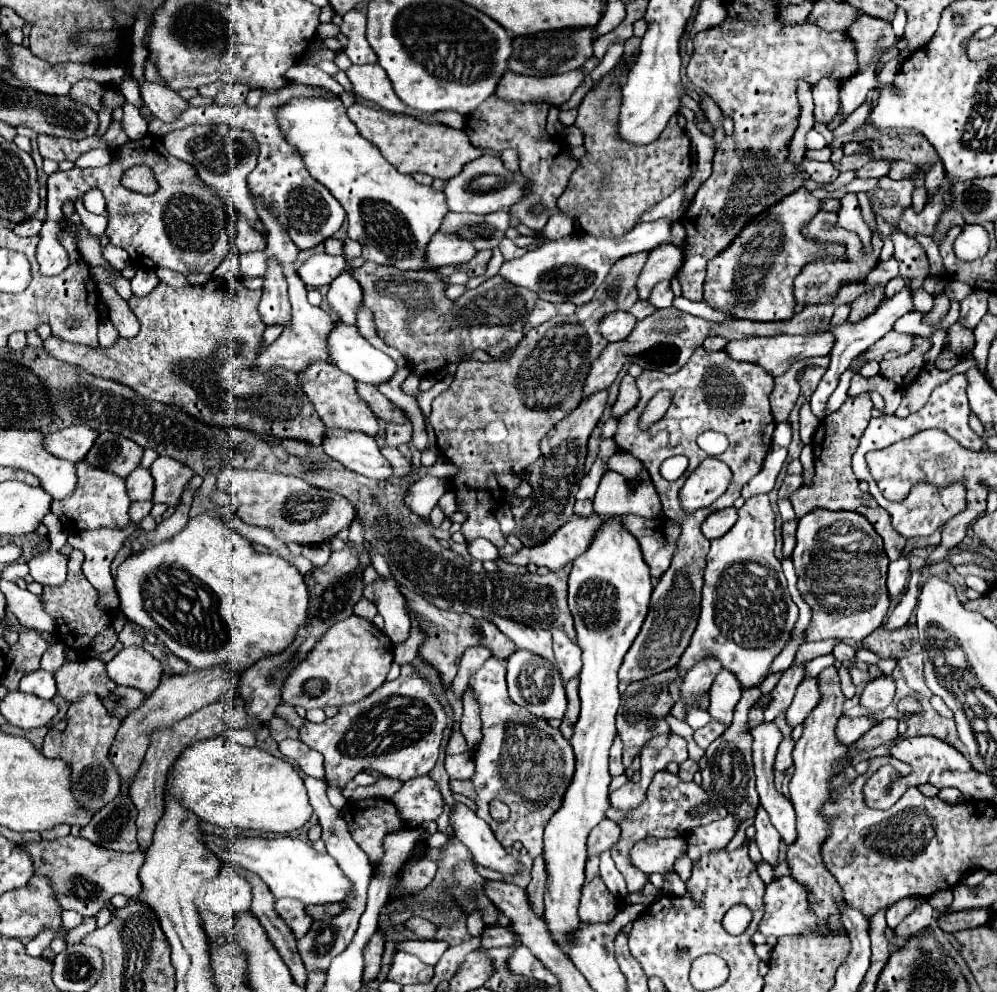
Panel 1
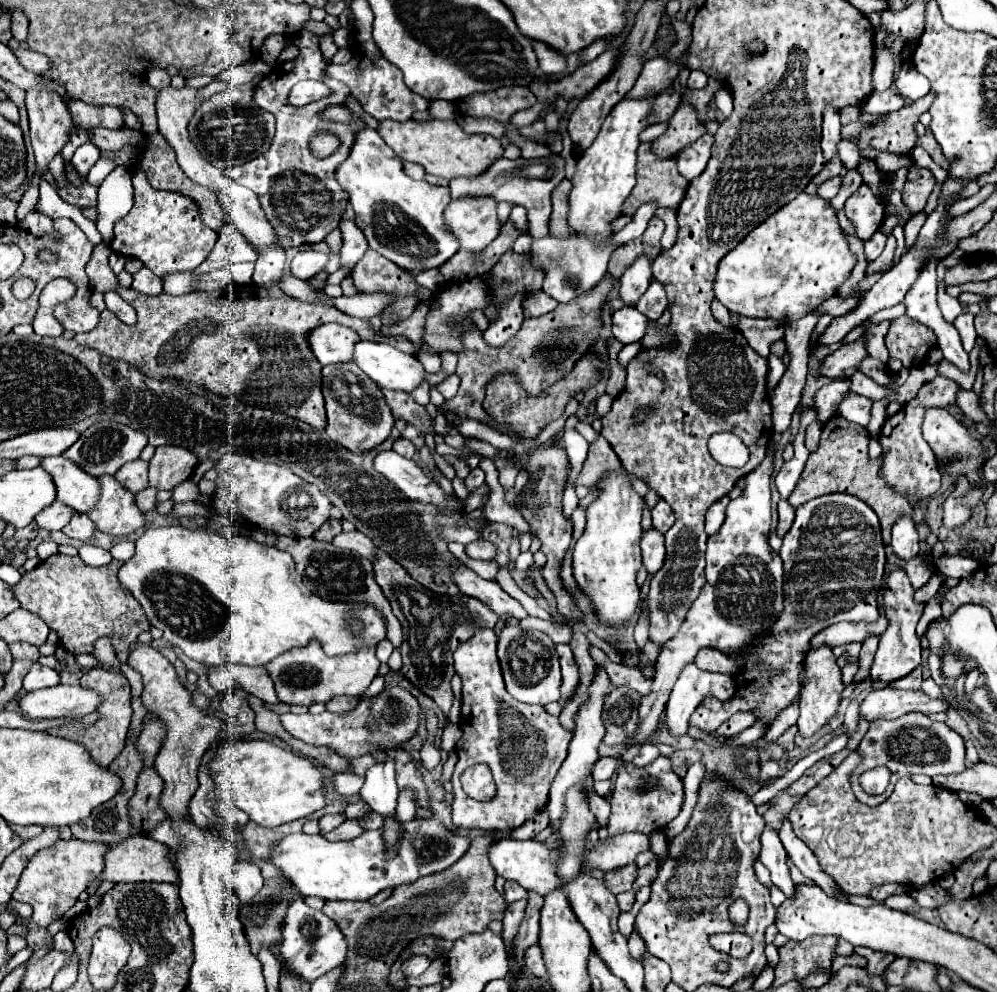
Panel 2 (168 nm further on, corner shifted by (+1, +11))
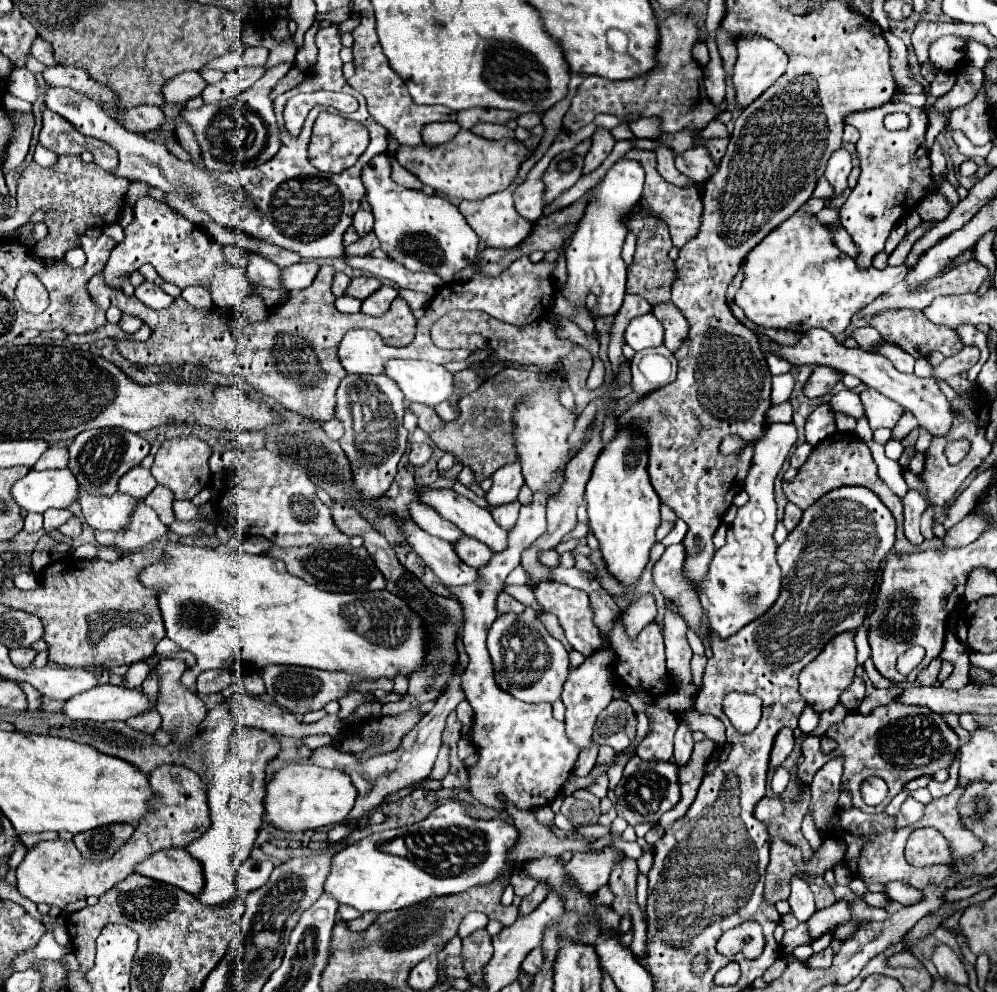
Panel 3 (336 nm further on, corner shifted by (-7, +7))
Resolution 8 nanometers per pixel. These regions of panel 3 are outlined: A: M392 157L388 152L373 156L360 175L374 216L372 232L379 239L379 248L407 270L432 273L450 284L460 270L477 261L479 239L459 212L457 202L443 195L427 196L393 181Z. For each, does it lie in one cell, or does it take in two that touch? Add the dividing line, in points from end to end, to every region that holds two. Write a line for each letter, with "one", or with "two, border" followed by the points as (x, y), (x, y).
A: one

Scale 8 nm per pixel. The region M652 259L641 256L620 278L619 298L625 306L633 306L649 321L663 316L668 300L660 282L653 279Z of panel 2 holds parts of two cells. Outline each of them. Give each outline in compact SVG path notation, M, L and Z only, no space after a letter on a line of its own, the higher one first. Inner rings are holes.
M641 256L623 273L623 277L620 278L621 286L618 296L625 306L635 307L641 295L651 285L653 279L651 266L652 259Z
M652 279L651 285L641 295L634 308L637 308L649 321L657 321L663 316L667 305L668 300L662 284Z

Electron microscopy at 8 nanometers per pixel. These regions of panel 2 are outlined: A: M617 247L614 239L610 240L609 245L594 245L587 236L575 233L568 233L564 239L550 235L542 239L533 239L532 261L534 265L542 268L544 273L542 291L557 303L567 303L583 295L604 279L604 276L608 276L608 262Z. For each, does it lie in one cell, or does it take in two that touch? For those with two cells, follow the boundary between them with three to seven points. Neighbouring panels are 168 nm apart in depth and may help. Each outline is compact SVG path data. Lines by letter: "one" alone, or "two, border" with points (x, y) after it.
A: one

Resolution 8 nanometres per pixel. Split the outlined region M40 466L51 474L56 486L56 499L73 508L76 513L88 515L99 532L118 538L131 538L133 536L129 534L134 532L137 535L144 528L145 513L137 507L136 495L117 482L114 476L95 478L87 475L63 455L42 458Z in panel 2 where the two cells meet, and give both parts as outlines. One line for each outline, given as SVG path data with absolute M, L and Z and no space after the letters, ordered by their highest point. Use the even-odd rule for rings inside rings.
M63 455L42 458L40 466L51 474L57 500L76 513L88 515L95 508L101 497L101 486L94 476L87 475Z
M100 476L96 478L101 486L101 497L95 508L88 516L96 530L103 534L118 538L131 538L145 526L145 513L139 510L135 501L135 494L114 476Z

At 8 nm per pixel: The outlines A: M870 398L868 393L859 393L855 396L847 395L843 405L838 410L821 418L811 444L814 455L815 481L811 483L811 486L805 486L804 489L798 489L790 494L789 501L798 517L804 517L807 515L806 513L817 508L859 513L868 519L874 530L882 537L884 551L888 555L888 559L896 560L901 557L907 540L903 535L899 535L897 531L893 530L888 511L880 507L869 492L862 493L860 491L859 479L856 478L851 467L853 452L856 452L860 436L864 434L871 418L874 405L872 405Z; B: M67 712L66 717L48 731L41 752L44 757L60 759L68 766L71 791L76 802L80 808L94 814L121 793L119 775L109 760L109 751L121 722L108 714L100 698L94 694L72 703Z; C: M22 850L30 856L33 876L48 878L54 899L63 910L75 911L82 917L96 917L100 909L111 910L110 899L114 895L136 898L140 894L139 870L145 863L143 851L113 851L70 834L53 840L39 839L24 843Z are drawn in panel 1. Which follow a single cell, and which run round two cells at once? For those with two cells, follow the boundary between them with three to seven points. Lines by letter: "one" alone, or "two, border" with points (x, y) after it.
A: one
B: one
C: one

